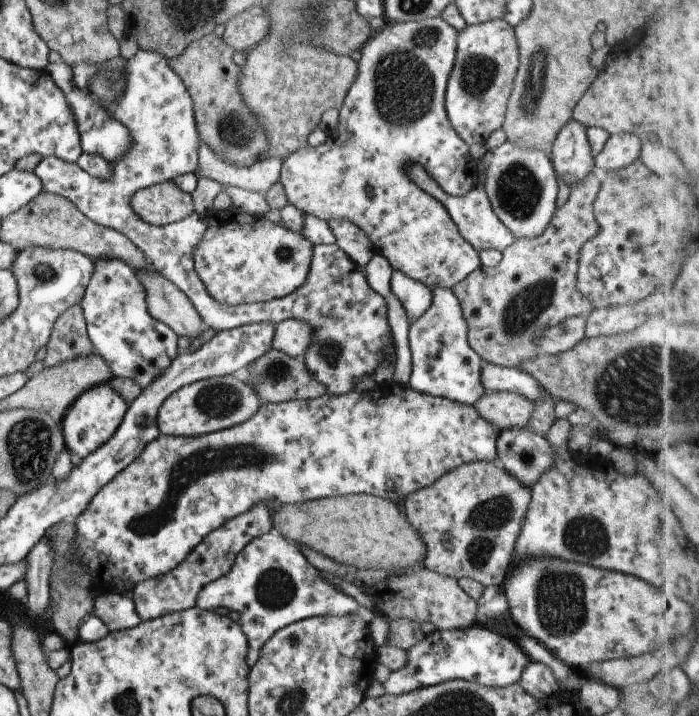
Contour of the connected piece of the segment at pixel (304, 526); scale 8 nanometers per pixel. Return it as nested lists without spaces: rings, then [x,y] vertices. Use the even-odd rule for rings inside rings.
[[[366,493],[276,505],[271,507],[275,509],[271,515],[271,526],[296,544],[318,542],[306,546],[344,566],[400,571],[414,568],[416,564],[420,566],[426,545],[397,505],[393,500]]]

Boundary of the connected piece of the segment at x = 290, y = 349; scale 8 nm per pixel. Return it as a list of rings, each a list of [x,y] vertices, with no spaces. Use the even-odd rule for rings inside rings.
[[[286,319],[275,325],[271,348],[282,351],[288,356],[305,356],[313,329],[305,322]]]

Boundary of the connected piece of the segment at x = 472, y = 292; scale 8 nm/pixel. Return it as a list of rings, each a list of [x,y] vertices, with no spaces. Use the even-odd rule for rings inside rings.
[[[588,173],[581,181],[575,182],[570,188],[569,197],[564,204],[555,210],[548,228],[535,239],[523,239],[507,246],[502,251],[502,259],[495,266],[480,265],[462,282],[451,288],[458,298],[464,318],[467,322],[467,339],[469,345],[482,356],[485,362],[504,366],[519,367],[524,359],[532,358],[541,353],[537,347],[538,338],[546,327],[560,324],[571,316],[586,317],[596,309],[591,302],[578,290],[577,270],[580,249],[600,230],[593,213],[593,204],[601,187],[600,174]]]

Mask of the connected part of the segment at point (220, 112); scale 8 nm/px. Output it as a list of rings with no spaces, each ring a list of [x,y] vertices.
[[[212,32],[201,39],[188,43],[182,54],[167,59],[167,63],[183,80],[191,94],[196,128],[201,142],[205,142],[224,162],[233,166],[251,166],[260,160],[257,156],[263,153],[269,144],[261,125],[257,122],[257,118],[254,118],[254,115],[242,100],[237,85],[237,78],[241,70],[232,59],[234,52],[235,50],[223,39],[223,36],[218,36]]]

